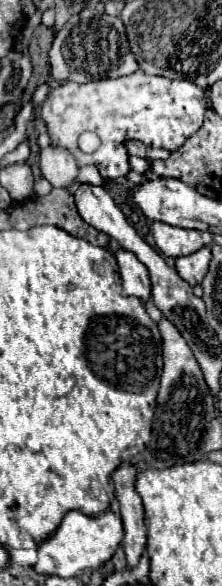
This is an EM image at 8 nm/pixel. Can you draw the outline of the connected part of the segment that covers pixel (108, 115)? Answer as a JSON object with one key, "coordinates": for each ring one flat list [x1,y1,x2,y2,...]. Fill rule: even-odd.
{"coordinates":[[136,71,124,77,116,77,116,79,100,79,100,81,92,81,92,83,62,83,56,89,50,91,50,95,46,97,44,105,42,105,42,119,46,121,48,133,52,137,52,145,60,145,72,151,72,155,76,157,78,167,82,165,96,165,100,175,104,179,116,179,116,177,124,177,130,171,128,165,128,151,124,147,126,139,138,139,144,145,150,147,162,147,168,151,176,151,180,145,184,145,184,141,196,133,204,121,204,113,206,113,206,99,204,99,204,89,198,87,192,81,172,81,166,77,152,77,146,75,144,71],[84,131,94,131,100,137,100,147,94,153,82,153,78,149,78,137]]}

